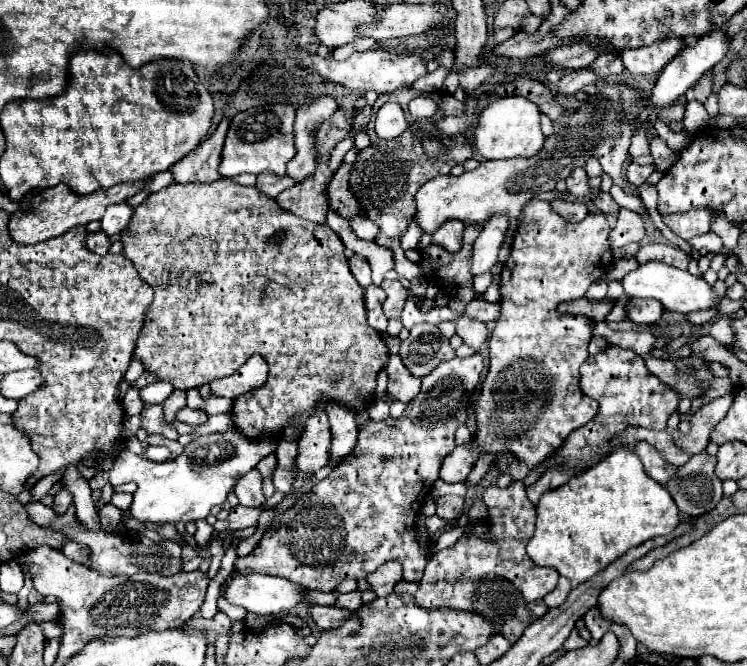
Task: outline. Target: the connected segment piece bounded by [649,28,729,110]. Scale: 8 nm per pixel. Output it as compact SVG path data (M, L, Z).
M715 28L715 30L711 30L707 36L701 36L693 48L685 48L683 52L679 52L679 54L663 68L661 76L657 78L655 88L653 88L651 96L649 96L651 106L657 108L657 110L663 110L663 108L671 108L673 104L677 104L679 98L681 98L707 70L711 70L717 62L723 60L723 56L727 54L727 48L729 48L729 38L727 38L719 28Z

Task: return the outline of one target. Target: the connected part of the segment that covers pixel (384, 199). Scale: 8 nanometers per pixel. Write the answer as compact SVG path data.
M403 88L403 90L395 90L395 92L391 92L391 94L379 96L377 102L375 102L375 106L373 106L373 118L375 118L377 110L379 110L385 102L397 102L397 104L403 108L403 112L407 112L407 122L409 122L409 126L411 126L411 124L417 124L417 126L419 126L419 132L431 130L431 134L437 134L437 138L439 138L441 142L447 144L447 154L441 156L441 158L429 158L429 156L423 152L423 148L421 148L419 132L413 132L411 128L407 128L399 138L381 140L381 138L375 134L375 128L373 128L373 126L375 126L375 120L371 120L371 122L369 122L369 138L371 138L371 144L369 144L365 150L359 150L359 152L357 152L357 160L355 160L355 164L353 164L353 168L351 168L351 176L349 176L349 188L351 188L351 192L355 194L355 198L359 200L359 206L361 206L361 210L363 210L363 214L379 226L379 236L377 236L375 242L381 244L381 246L385 246L385 248L389 248L389 250L393 250L393 254L395 254L395 272L397 272L401 278L405 278L405 280L415 280L415 278L421 278L421 276L423 276L421 268L419 268L417 264L409 262L409 260L405 258L401 246L399 246L399 240L401 240L403 232L407 230L407 226L409 226L409 222L411 222L411 218L413 218L413 214L415 214L415 194L417 194L417 190L419 190L425 182L429 182L431 178L435 178L435 176L439 176L439 174L449 174L453 166L463 164L465 160L473 158L473 148L471 148L467 142L457 142L459 136L449 136L449 138L447 138L447 136L443 136L443 134L435 128L437 120L425 120L425 122L413 120L413 116L411 116L409 110L407 110L407 104L409 104L409 100L415 98L415 96L429 96L429 98L433 98L433 100L437 102L437 106L439 106L439 112L437 112L437 116L435 116L437 120L439 120L439 118L445 118L445 116L457 116L457 114L463 112L463 102L455 100L447 90L437 90L437 92L431 92L431 94L421 94L421 92L413 90L413 88Z

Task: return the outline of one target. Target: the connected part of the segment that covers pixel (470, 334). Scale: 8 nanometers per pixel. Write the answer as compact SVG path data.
M465 312L459 314L459 320L455 320L457 328L459 328L459 336L463 340L463 344L471 346L473 350L479 350L483 346L483 342L487 340L487 326L475 318L469 318Z

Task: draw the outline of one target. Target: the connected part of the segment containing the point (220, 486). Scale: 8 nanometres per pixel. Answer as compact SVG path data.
M239 430L223 432L223 434L207 434L193 438L191 444L185 446L183 454L167 462L151 462L129 450L121 452L115 458L115 464L109 472L109 482L123 484L135 482L139 488L135 492L135 500L131 506L131 516L141 522L191 522L199 518L207 518L213 506L225 504L227 496L235 490L239 476L245 476L253 470L265 456L275 452L275 436L263 440L247 440Z

